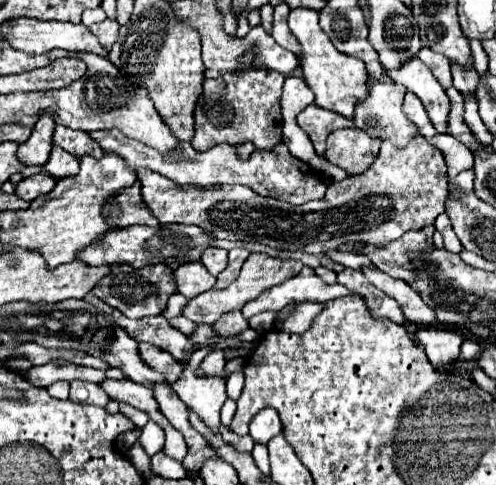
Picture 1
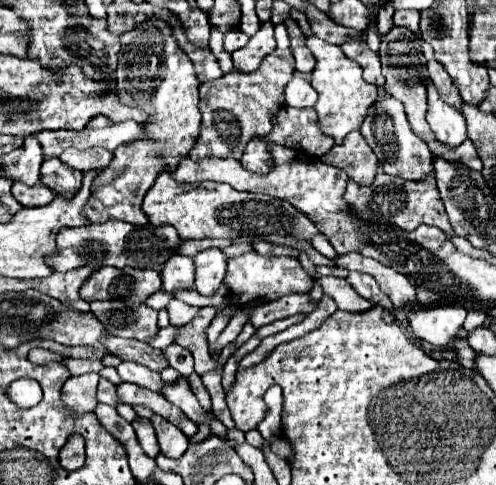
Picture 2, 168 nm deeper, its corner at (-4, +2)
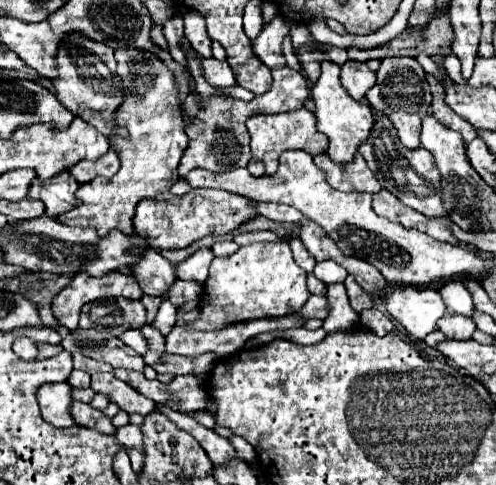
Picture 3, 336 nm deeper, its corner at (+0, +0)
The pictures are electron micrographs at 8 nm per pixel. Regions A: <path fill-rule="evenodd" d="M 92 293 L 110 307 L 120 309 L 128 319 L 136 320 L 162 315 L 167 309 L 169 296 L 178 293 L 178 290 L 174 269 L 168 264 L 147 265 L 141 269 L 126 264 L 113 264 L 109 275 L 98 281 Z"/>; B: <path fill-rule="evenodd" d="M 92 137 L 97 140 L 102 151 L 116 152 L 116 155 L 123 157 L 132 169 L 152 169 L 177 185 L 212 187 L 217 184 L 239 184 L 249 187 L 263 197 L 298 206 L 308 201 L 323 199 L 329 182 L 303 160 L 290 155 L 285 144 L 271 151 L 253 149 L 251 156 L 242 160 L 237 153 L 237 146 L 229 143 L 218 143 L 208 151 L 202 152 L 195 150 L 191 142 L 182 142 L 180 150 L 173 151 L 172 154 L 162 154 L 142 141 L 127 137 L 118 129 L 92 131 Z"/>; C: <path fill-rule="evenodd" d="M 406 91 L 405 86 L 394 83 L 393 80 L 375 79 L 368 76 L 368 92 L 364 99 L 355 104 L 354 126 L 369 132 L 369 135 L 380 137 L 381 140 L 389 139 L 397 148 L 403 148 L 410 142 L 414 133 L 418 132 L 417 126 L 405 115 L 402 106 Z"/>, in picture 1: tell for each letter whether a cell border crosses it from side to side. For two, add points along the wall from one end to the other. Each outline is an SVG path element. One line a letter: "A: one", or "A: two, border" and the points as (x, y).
A: one
B: one
C: one

